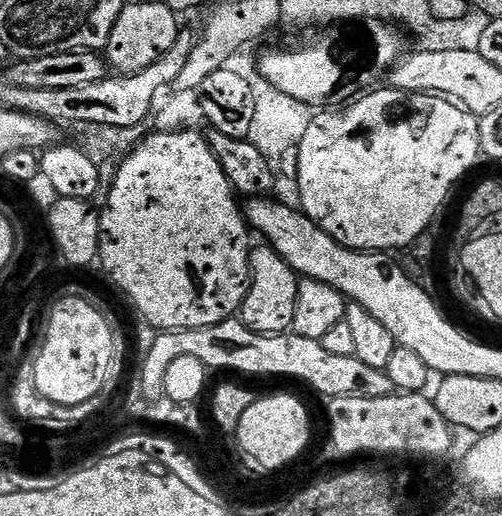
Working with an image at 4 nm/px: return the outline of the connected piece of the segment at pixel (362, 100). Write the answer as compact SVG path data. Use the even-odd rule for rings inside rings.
M372 89L361 94L355 101L349 102L345 111L332 111L329 115L313 114L310 129L306 129L306 137L302 137L300 146L295 152L296 172L294 178L300 190L299 210L309 215L330 237L337 239L342 245L351 247L353 251L371 251L373 253L392 253L395 247L407 249L412 242L429 230L432 218L440 211L440 206L448 199L452 186L471 169L476 158L481 158L480 119L471 111L461 107L459 103L443 95L426 95L410 91Z

